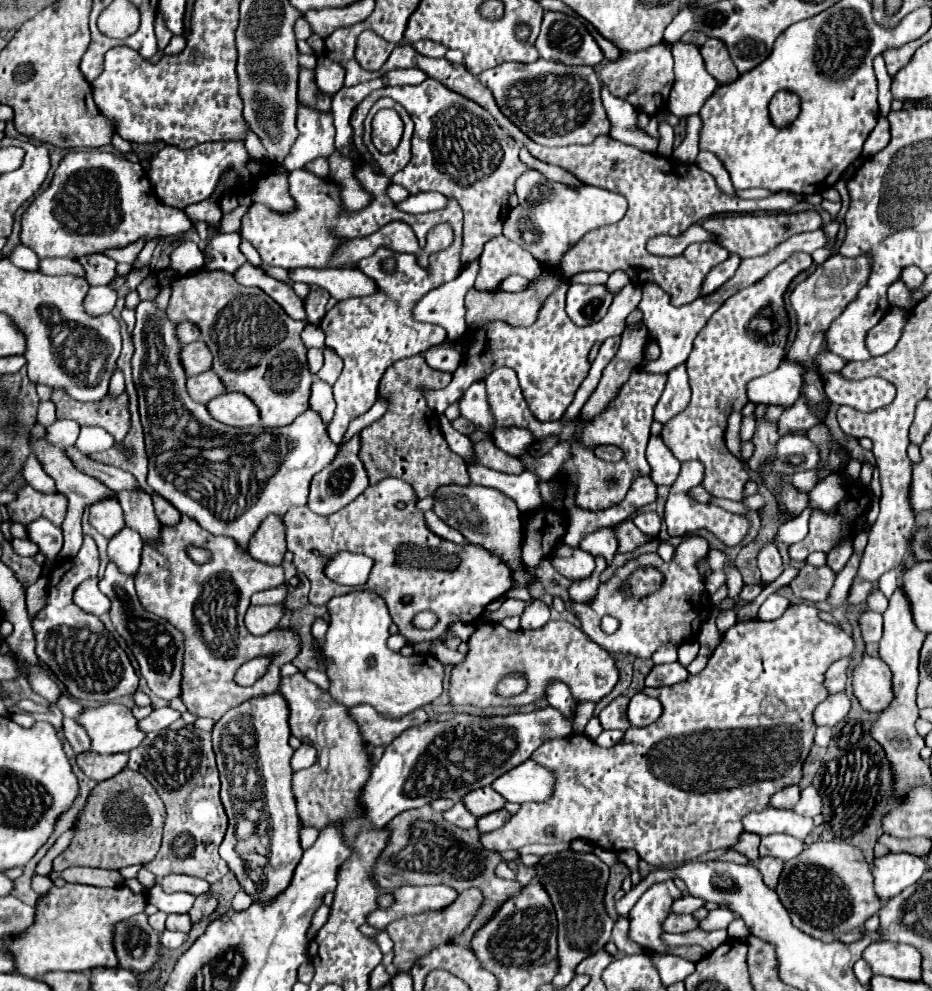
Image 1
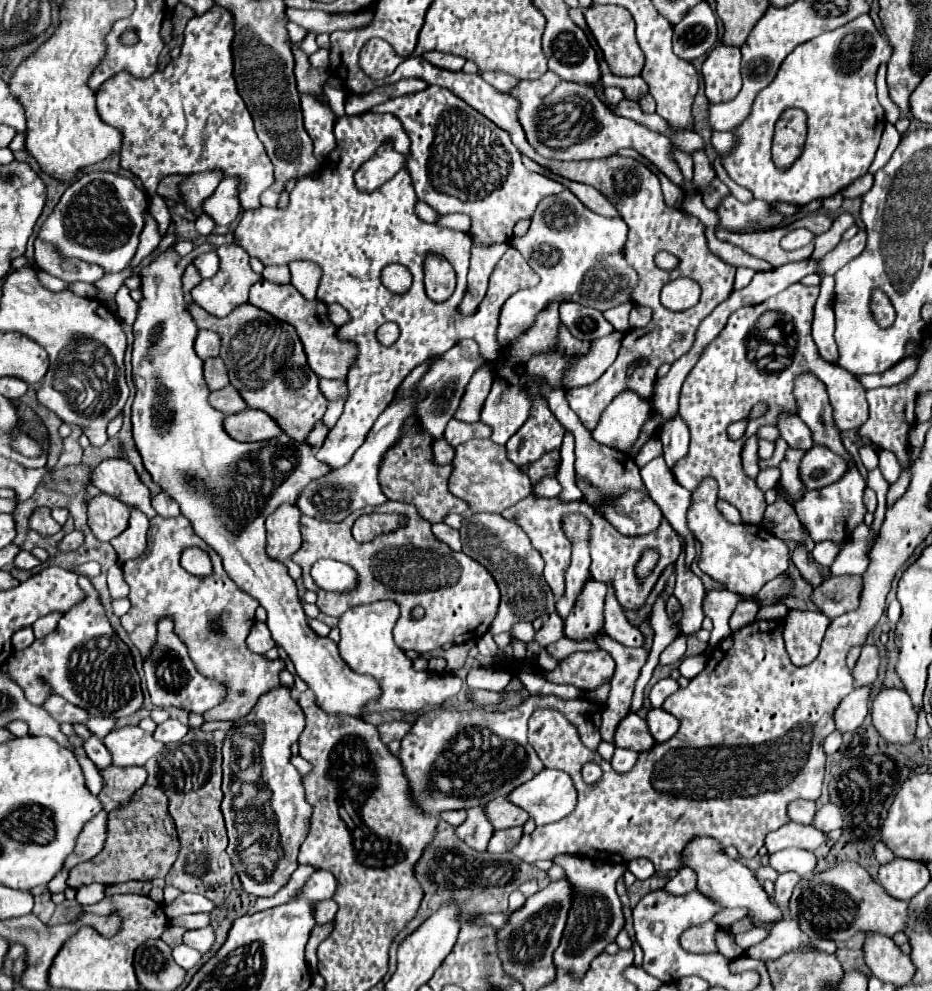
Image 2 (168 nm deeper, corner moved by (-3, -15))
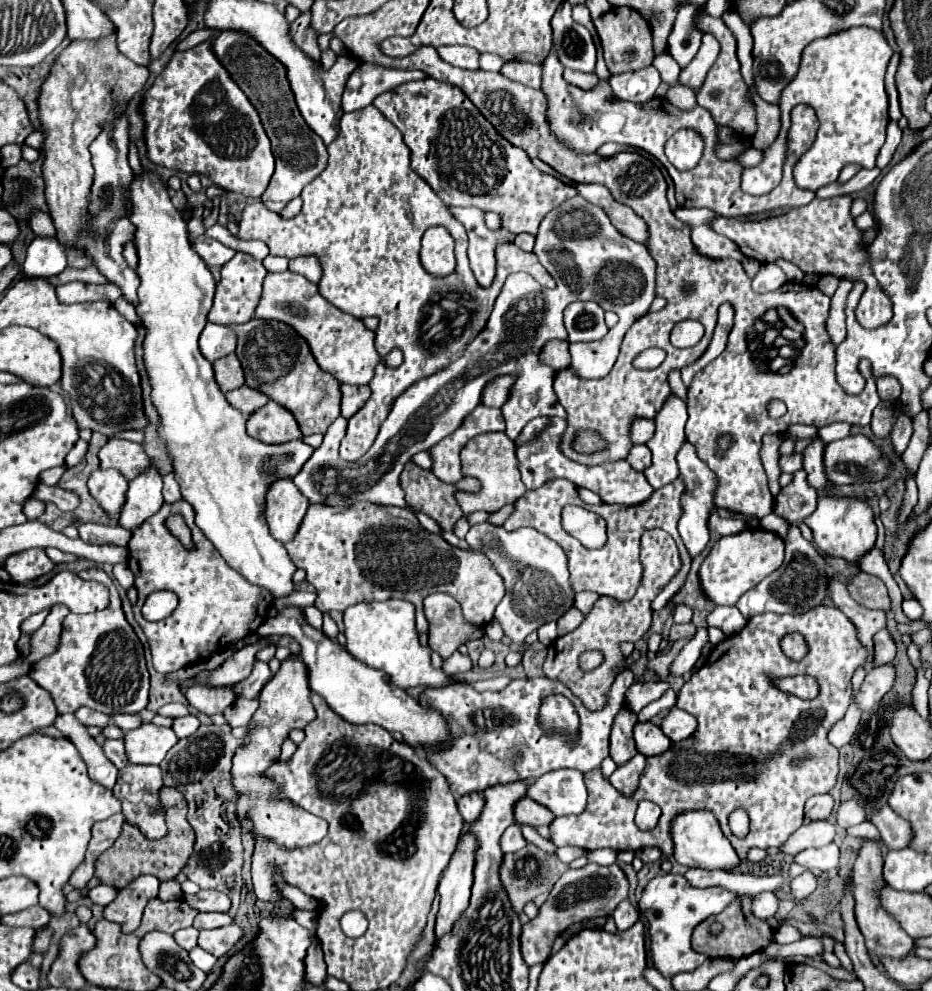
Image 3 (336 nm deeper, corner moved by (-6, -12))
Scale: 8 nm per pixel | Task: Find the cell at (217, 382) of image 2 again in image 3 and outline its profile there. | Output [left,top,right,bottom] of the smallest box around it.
[212,354,244,392]

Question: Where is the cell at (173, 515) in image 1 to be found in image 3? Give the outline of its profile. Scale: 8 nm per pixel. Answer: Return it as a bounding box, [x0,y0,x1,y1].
[162,474,182,504]

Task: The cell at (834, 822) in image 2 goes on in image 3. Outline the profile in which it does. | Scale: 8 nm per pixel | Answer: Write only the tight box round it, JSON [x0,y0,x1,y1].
[836,800,866,828]

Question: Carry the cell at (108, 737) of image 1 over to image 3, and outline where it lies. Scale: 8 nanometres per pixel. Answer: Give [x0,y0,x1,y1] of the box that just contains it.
[122,724,178,764]

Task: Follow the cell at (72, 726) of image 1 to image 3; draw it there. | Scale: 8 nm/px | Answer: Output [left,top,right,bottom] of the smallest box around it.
[102,740,128,770]

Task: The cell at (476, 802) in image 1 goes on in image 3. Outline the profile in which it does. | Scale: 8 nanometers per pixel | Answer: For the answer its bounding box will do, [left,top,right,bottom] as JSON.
[514,798,554,826]

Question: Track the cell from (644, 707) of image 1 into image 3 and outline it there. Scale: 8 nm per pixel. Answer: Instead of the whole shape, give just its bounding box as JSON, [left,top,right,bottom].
[662,708,696,742]

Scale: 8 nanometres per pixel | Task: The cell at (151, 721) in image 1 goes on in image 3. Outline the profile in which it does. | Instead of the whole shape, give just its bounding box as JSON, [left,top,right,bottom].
[172,714,200,738]

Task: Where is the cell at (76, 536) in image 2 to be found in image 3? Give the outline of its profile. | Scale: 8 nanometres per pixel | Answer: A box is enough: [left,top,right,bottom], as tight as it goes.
[80,524,130,546]

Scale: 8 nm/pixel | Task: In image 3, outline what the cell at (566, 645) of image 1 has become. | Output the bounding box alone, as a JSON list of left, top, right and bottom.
[580,652,602,670]

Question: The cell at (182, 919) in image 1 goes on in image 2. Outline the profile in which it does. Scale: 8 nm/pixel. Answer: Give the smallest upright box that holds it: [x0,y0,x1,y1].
[183,927,215,953]

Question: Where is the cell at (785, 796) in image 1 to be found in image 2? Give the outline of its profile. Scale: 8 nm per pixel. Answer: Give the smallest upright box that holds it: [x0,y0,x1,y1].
[789,799,817,823]

